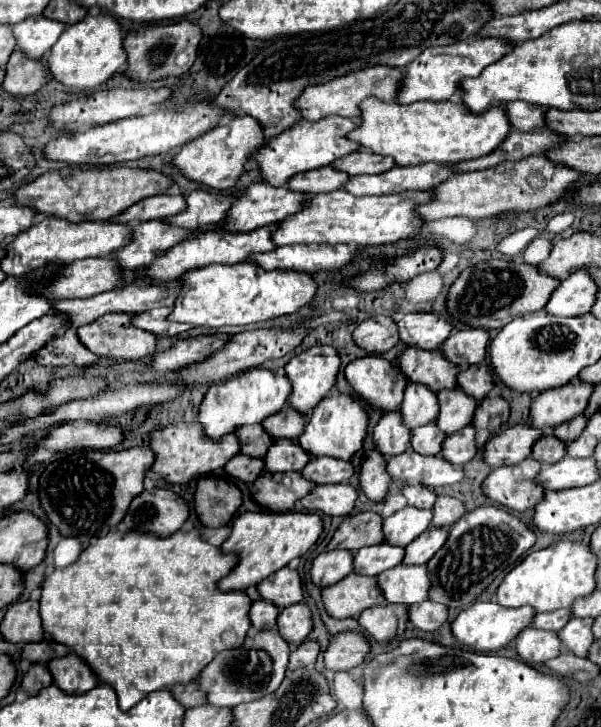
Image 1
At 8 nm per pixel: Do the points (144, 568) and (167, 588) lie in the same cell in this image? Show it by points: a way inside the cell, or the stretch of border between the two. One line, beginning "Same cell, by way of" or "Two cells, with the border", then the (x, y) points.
Same cell, by way of (163, 569)

